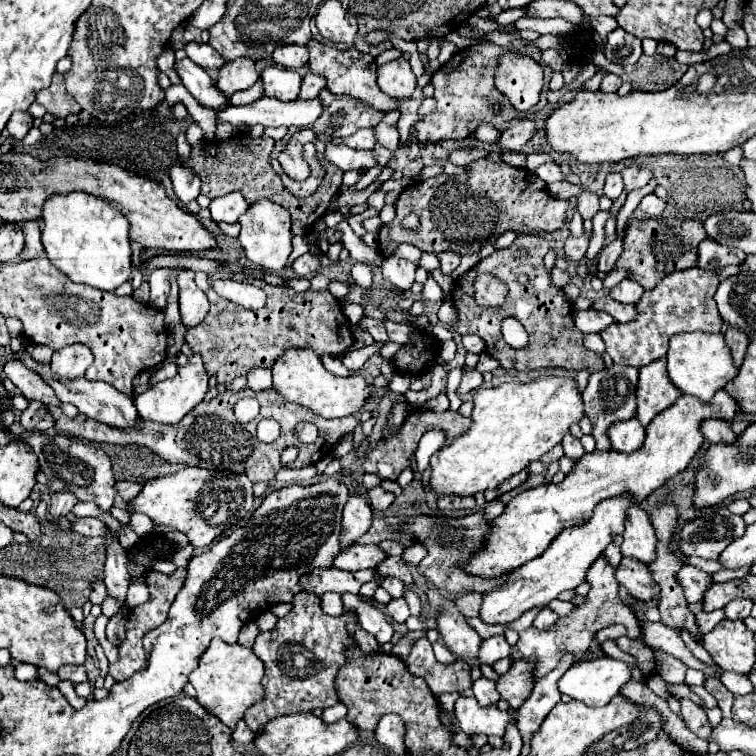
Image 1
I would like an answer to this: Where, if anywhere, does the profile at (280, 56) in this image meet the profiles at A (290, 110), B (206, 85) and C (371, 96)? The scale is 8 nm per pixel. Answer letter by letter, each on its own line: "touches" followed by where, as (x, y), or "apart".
A: apart
B: apart
C: touches (308, 55)

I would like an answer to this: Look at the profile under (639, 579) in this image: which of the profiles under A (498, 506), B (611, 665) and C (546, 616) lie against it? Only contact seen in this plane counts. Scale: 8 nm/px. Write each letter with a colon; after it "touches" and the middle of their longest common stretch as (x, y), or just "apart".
A: apart
B: apart
C: apart

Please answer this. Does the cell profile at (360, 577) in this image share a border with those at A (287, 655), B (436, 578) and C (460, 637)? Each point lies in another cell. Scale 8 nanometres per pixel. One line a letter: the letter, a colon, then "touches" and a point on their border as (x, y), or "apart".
A: touches (311, 593)
B: apart
C: apart

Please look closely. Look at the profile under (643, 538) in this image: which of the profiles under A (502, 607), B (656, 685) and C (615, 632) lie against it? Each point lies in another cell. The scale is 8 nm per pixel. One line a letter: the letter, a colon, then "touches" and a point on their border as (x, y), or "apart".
A: touches (625, 518)
B: apart
C: apart

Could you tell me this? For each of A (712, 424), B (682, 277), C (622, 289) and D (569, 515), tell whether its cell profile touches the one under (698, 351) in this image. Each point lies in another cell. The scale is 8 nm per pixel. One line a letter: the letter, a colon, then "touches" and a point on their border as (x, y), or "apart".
A: apart
B: touches (688, 332)
C: apart
D: touches (702, 399)

